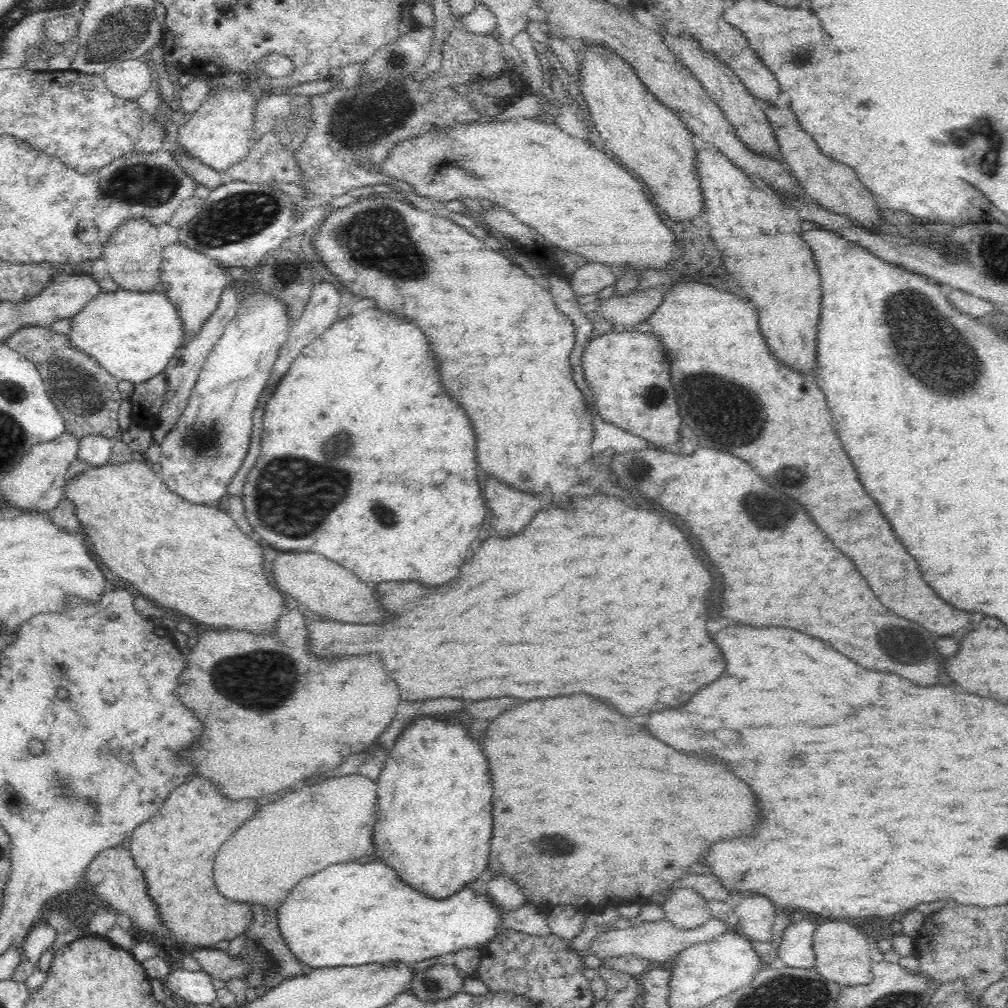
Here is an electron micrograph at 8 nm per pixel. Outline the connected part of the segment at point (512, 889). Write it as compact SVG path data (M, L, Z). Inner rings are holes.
M495 876L490 880L487 884L486 895L502 912L516 910L527 900L524 893L520 891L520 887L508 876Z

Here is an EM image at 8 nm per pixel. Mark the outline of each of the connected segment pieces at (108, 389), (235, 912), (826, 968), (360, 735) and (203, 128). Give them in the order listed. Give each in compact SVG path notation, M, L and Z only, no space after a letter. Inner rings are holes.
M26 326L26 328L22 328L22 330L7 336L3 343L36 365L43 378L49 398L56 405L62 417L64 417L66 433L72 433L79 439L86 438L90 434L102 434L106 438L113 439L116 434L120 434L118 408L120 408L122 398L118 390L119 380L114 378L108 371L105 371L98 361L95 361L82 351L76 350L74 345L70 345L68 335L54 333L52 328L48 326Z
M192 778L178 786L168 796L162 810L132 832L130 850L136 865L146 874L152 903L158 904L160 919L164 920L162 923L166 930L170 930L169 934L181 943L213 948L222 940L231 941L246 933L252 924L250 904L228 900L216 890L214 860L220 844L254 816L252 804L256 802L240 800L228 804L198 804L196 794L210 794L208 790L212 790L212 786L204 778ZM226 814L232 814L232 820L226 820Z
M831 920L815 927L814 968L828 981L838 982L844 986L858 986L872 982L871 954L867 937L850 925L847 920Z
M302 607L285 611L280 616L278 628L274 632L276 636L272 636L272 638L270 636L254 636L250 632L206 632L200 636L200 642L196 644L196 648L190 654L190 666L186 668L186 672L182 676L182 688L178 688L178 696L188 708L192 708L198 714L198 718L202 718L206 732L194 744L194 748L190 752L184 752L184 758L188 758L194 766L198 764L200 776L210 778L232 800L262 798L266 794L274 794L286 786L292 786L296 780L317 777L324 772L335 770L349 756L365 753L378 744L378 738L387 729L390 720L394 720L394 716L396 716L396 708L400 704L400 692L398 692L396 682L392 682L392 678L386 674L380 656L366 654L366 656L344 656L344 658L322 660L320 656L316 656L308 650L308 627L306 624L312 619L306 619L307 617L301 611Z
M244 80L246 87L232 90L221 85L215 94L208 93L196 112L193 112L184 125L178 128L178 143L188 155L202 161L225 174L228 168L242 162L250 150L254 148L252 141L254 132L254 112L258 99L248 89L248 80Z

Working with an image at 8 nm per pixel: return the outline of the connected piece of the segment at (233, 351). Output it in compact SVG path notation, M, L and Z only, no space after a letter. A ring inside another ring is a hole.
M247 291L236 316L226 326L220 342L216 342L216 348L204 362L184 412L160 444L161 456L158 462L161 466L161 479L173 493L179 494L188 502L201 505L214 504L228 494L228 486L248 454L250 434L252 434L252 414L278 360L278 352L288 340L290 330L290 315L284 301L274 294Z

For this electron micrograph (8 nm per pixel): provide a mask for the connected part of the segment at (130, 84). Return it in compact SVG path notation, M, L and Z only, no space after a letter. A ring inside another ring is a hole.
M137 59L114 62L102 74L110 92L125 99L137 100L155 84L155 71L151 63Z

